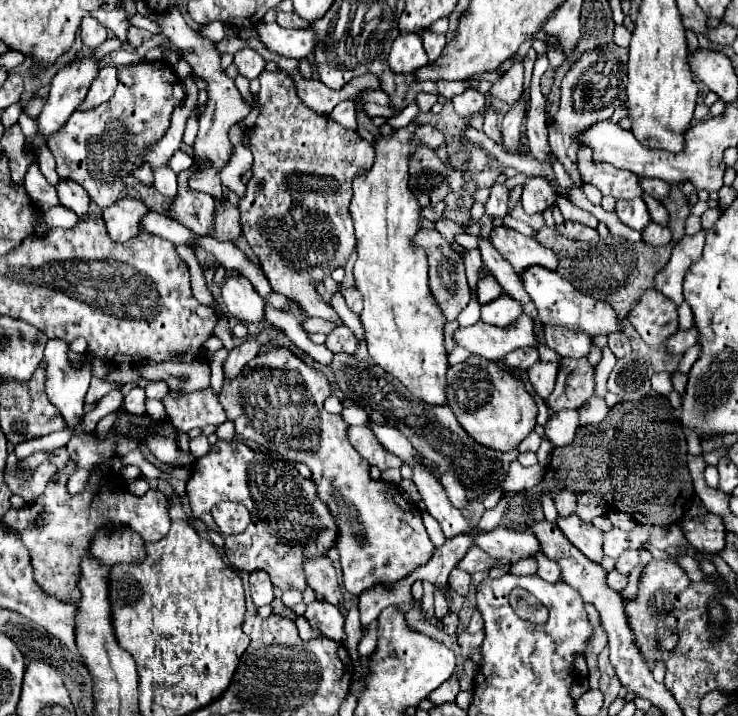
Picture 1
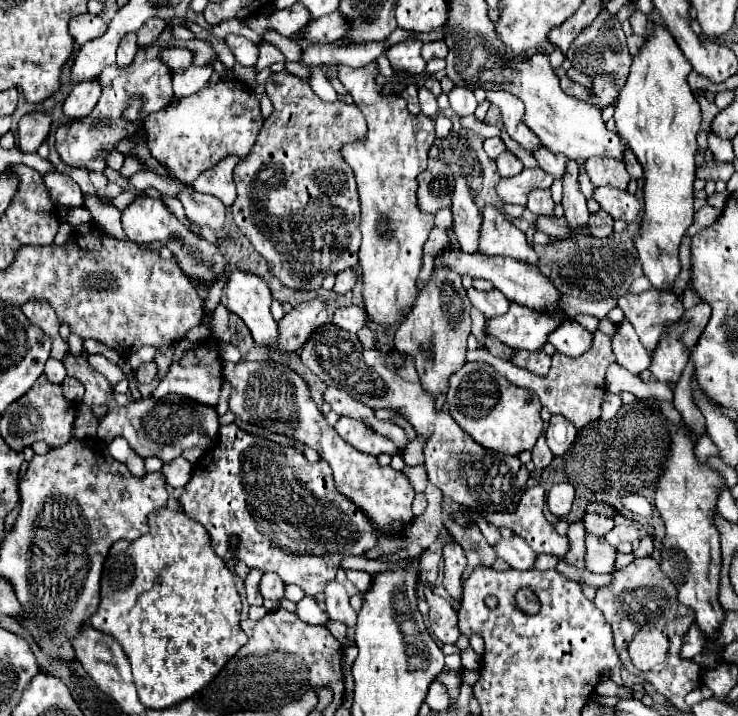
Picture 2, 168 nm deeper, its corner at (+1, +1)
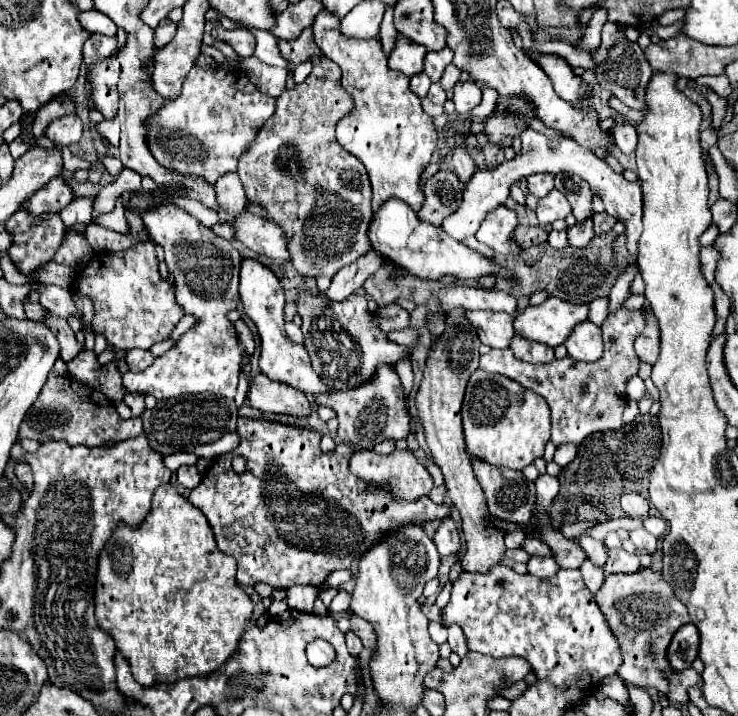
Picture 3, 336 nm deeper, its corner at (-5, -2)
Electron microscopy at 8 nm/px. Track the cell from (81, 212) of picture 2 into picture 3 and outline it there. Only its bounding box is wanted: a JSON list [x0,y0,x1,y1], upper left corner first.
[93,204,129,234]

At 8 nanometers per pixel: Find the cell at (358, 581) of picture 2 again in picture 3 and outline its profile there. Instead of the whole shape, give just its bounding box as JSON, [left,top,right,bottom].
[323,570,355,588]

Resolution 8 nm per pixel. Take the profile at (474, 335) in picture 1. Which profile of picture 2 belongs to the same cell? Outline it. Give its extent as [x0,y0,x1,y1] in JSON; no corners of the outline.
[487,303,565,351]

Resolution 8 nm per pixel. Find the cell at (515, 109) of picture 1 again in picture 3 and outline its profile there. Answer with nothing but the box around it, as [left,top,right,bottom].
[511,180,527,204]

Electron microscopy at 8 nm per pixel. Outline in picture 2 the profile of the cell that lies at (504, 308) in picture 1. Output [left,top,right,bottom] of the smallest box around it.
[467,287,511,317]

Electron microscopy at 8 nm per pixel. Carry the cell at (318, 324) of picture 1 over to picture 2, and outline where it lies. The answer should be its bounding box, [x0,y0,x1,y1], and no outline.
[333,307,369,333]

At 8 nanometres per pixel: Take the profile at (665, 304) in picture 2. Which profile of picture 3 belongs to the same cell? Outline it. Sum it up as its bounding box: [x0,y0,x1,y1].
[635,306,659,364]

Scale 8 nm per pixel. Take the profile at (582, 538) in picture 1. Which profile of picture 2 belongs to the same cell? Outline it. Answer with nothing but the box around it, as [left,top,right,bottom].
[585,535,615,573]

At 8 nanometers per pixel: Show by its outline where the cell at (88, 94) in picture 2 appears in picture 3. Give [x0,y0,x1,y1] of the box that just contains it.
[47,116,81,144]

